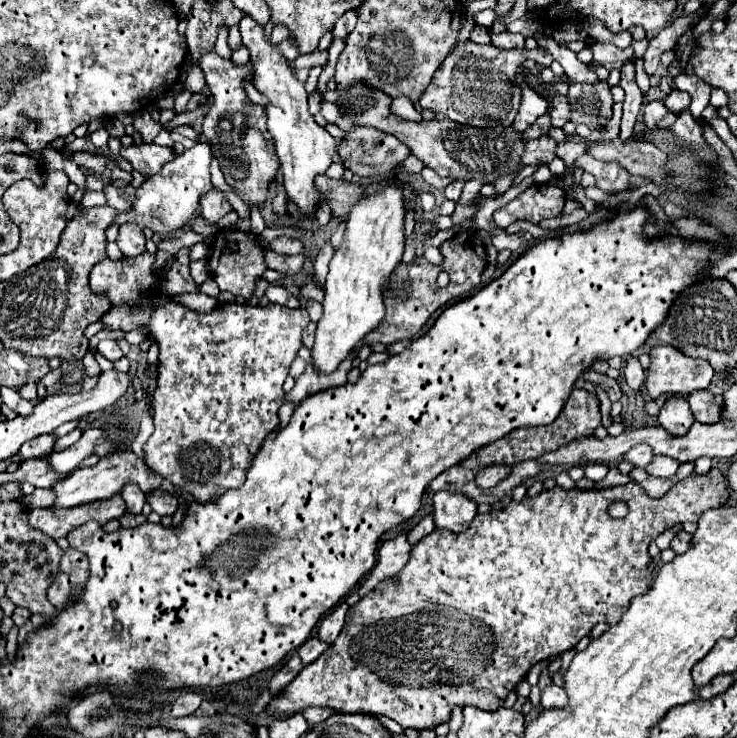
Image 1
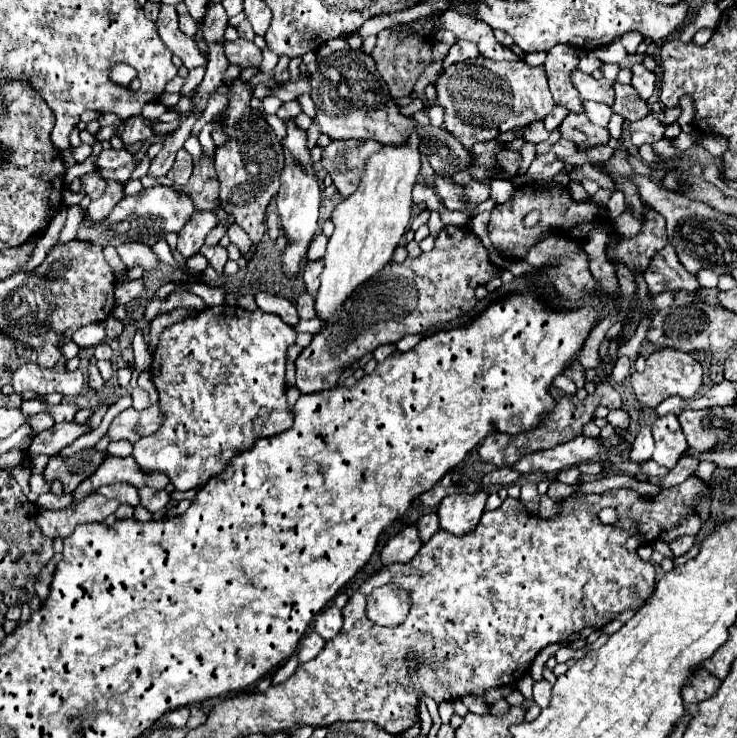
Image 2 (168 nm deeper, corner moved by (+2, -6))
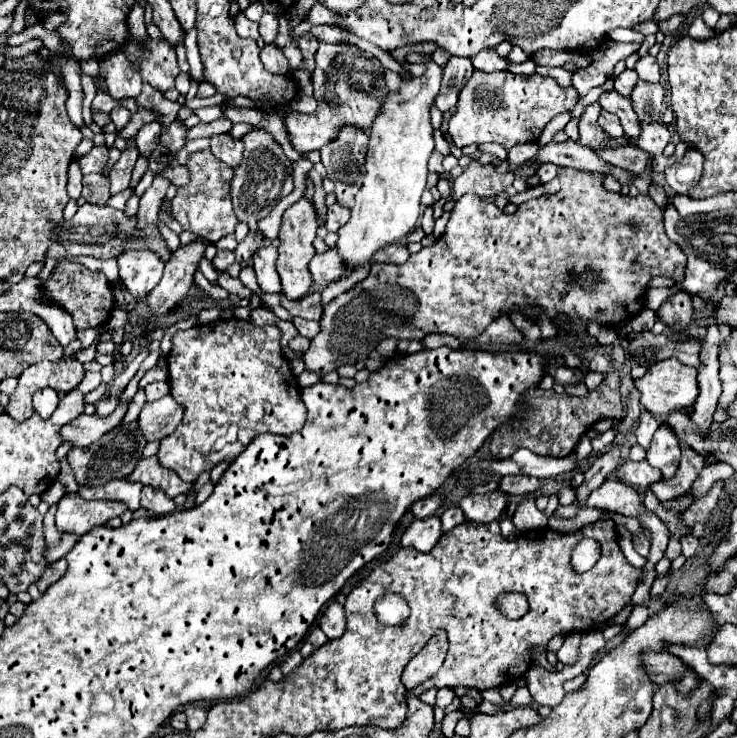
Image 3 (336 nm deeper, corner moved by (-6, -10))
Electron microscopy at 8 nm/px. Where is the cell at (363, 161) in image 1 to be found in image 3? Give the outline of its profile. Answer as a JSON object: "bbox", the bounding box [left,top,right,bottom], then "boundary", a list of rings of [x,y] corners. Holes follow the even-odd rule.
{"bbox":[320,127,368,207],"boundary":[[[342,127],[340,135],[326,147],[320,149],[322,163],[328,177],[336,185],[338,203],[352,207],[354,195],[360,189],[364,177],[364,155],[368,145],[368,135],[356,127]]]}

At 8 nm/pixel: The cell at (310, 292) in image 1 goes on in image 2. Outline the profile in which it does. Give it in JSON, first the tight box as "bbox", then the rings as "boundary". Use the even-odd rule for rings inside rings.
{"bbox":[304,259,324,295],"boundary":[[[324,259],[318,261],[306,261],[304,267],[304,283],[306,283],[306,291],[310,295],[316,295],[318,287],[320,287],[320,273],[324,269]]]}

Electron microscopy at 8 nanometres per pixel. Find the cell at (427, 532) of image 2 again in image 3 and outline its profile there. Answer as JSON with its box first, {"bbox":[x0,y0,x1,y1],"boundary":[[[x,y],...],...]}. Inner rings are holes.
{"bbox":[440,507,466,533],"boundary":[[[450,507],[440,515],[440,521],[442,521],[442,531],[446,533],[448,529],[454,529],[460,521],[466,521],[466,519],[458,507]]]}

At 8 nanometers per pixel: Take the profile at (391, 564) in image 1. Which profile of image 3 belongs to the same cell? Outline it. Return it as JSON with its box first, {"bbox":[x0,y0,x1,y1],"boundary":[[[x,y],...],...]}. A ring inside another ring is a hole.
{"bbox":[400,515,442,553],"boundary":[[[432,515],[426,519],[412,521],[412,525],[404,531],[400,545],[414,547],[414,549],[420,549],[422,553],[428,553],[436,545],[436,541],[440,539],[440,535],[442,535],[440,519],[436,515]]]}

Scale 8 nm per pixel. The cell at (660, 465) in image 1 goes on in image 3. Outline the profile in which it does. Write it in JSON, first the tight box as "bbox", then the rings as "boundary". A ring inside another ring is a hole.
{"bbox":[616,459,660,489],"boundary":[[[646,459],[640,461],[640,463],[624,461],[624,463],[616,469],[616,477],[618,477],[622,483],[628,483],[628,485],[632,485],[632,487],[646,489],[648,485],[660,481],[660,471],[656,471]]]}

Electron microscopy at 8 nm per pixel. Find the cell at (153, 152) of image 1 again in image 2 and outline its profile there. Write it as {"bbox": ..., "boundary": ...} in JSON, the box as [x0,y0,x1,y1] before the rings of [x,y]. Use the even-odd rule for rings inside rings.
{"bbox":[96,149,134,169],"boundary":[[[108,149],[108,151],[102,151],[96,159],[96,167],[98,169],[118,169],[118,167],[124,167],[128,163],[132,163],[134,157],[126,151],[126,149]]]}

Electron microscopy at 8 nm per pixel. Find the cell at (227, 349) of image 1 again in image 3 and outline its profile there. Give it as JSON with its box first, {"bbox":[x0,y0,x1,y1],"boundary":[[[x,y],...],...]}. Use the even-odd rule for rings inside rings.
{"bbox":[156,317,306,483],"boundary":[[[236,317],[218,319],[208,325],[196,325],[174,333],[172,349],[166,357],[168,385],[170,395],[184,407],[184,419],[172,435],[160,441],[156,457],[162,467],[176,471],[182,481],[194,483],[200,473],[212,471],[220,461],[234,461],[256,435],[292,435],[304,427],[306,407],[300,399],[300,389],[290,369],[290,361],[282,355],[280,337],[282,333],[276,325],[258,327]]]}

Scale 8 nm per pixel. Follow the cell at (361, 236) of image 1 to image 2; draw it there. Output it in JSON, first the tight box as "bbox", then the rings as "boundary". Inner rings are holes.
{"bbox":[316,131,420,325],"boundary":[[[412,131],[402,145],[382,145],[382,149],[366,159],[366,167],[360,179],[358,189],[346,197],[332,213],[334,233],[328,241],[328,249],[324,255],[326,267],[320,275],[320,289],[316,295],[316,311],[322,319],[322,325],[326,323],[326,317],[332,317],[338,313],[340,305],[348,299],[348,295],[354,293],[356,287],[360,287],[364,281],[368,281],[376,271],[380,271],[388,261],[392,261],[392,253],[398,247],[398,241],[404,237],[410,221],[412,211],[412,187],[416,183],[416,177],[420,173],[420,139],[418,133]]]}

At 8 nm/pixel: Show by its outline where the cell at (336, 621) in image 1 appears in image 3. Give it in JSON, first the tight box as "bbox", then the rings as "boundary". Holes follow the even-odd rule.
{"bbox":[320,601,346,639],"boundary":[[[330,601],[326,605],[324,615],[320,617],[320,629],[328,635],[328,639],[338,639],[346,631],[346,617],[344,607],[338,601]]]}

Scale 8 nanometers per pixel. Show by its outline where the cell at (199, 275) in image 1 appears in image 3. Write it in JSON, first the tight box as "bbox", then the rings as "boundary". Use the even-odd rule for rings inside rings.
{"bbox":[157,222,180,252],"boundary":[[[163,222],[157,223],[161,236],[165,239],[168,249],[174,252],[180,246],[179,236],[169,229]]]}

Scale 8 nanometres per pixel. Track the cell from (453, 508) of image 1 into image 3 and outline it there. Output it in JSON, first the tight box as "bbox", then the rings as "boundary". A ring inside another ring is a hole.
{"bbox":[458,491,506,523],"boundary":[[[492,491],[484,495],[466,495],[458,503],[470,523],[490,523],[500,517],[506,507],[506,495],[502,491]]]}

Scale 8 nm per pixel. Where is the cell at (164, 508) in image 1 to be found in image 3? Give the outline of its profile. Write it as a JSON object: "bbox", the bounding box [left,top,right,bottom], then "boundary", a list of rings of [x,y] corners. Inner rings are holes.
{"bbox":[142,487,176,517],"boundary":[[[144,487],[142,489],[142,507],[148,509],[156,517],[162,517],[162,515],[168,515],[168,513],[176,511],[174,501],[154,487]]]}

